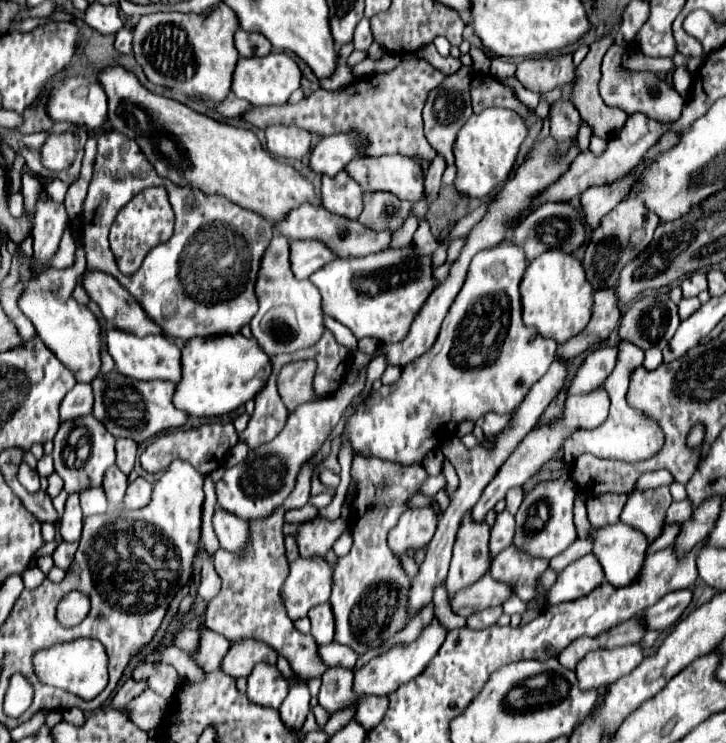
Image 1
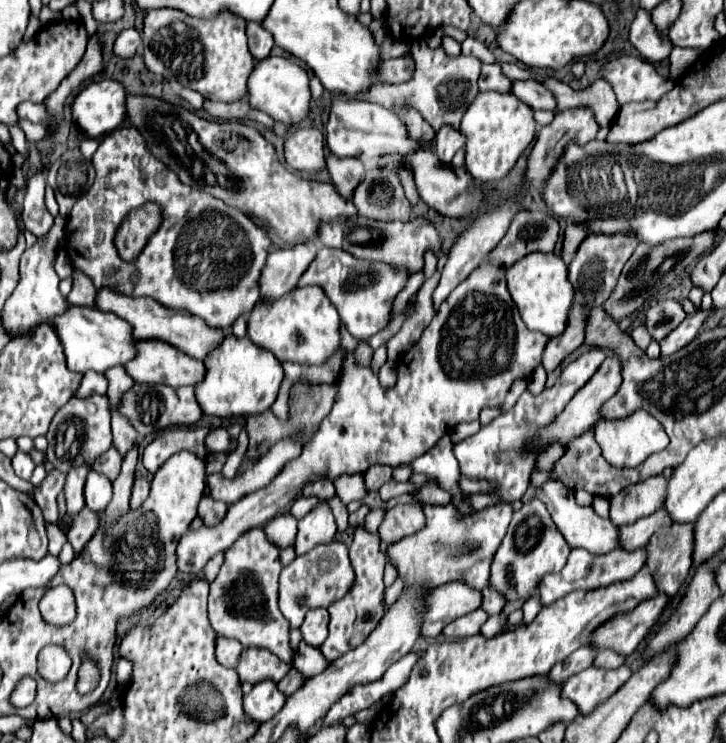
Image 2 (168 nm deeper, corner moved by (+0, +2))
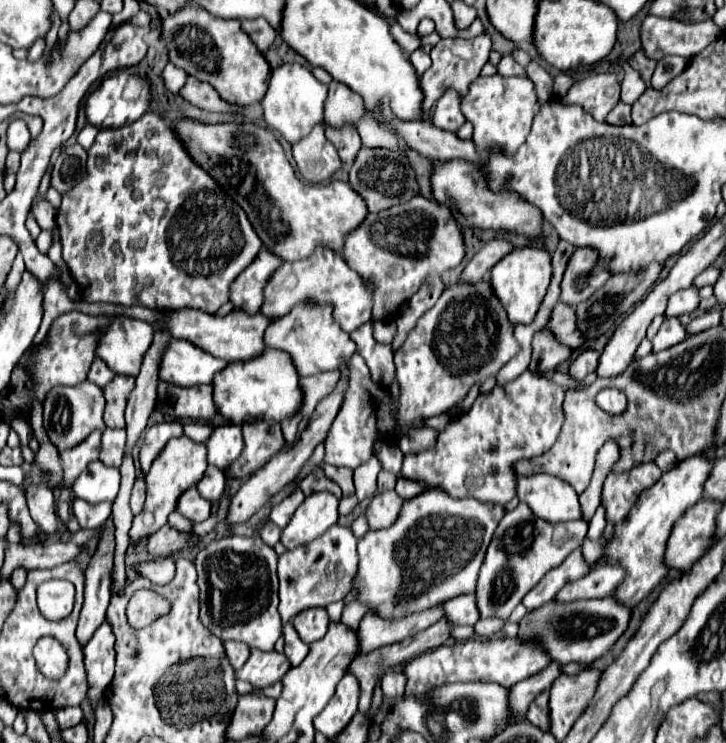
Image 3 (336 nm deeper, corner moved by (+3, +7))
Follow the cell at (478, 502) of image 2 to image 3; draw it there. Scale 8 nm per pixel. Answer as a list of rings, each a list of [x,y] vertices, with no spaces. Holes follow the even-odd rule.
[[[398,477],[398,483],[396,483],[396,493],[402,497],[402,499],[410,499],[410,497],[416,497],[418,493],[424,493],[428,489],[428,485],[424,485],[424,481],[412,481],[412,479],[406,479],[406,477]]]

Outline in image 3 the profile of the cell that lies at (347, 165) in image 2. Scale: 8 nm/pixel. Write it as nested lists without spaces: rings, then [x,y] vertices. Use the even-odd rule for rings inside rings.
[[[346,125],[342,129],[332,129],[326,127],[326,139],[338,149],[338,155],[342,157],[342,163],[350,165],[354,163],[354,157],[358,155],[362,143],[360,143],[360,135],[354,127]]]

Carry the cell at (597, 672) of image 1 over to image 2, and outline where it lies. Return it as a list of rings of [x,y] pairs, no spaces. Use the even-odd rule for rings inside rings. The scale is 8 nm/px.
[[[591,666],[581,674],[569,678],[569,682],[565,682],[565,686],[561,688],[561,696],[569,698],[579,708],[579,714],[589,714],[611,694],[615,694],[629,678],[629,666],[621,666],[617,670]]]

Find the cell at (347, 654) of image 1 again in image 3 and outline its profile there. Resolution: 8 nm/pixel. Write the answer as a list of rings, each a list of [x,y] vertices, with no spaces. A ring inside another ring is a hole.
[[[284,623],[282,627],[282,635],[286,639],[286,645],[284,645],[284,655],[288,657],[288,661],[292,663],[292,667],[300,665],[308,653],[308,647],[306,643],[302,643],[302,639],[298,637],[296,629],[290,625],[290,623]]]

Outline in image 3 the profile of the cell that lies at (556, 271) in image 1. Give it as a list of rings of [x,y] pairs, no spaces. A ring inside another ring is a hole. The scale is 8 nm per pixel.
[[[522,247],[522,249],[514,249],[502,261],[498,261],[498,265],[492,269],[490,283],[494,287],[494,293],[500,297],[508,313],[508,319],[514,325],[516,323],[530,325],[546,297],[550,279],[552,279],[552,263],[548,251],[540,247]]]

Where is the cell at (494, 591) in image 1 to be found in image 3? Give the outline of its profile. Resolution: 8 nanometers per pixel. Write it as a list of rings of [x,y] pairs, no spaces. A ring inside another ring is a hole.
[[[434,605],[426,613],[410,613],[410,617],[398,617],[396,621],[382,621],[382,617],[374,617],[374,613],[366,613],[358,635],[362,653],[374,651],[382,645],[398,643],[442,619],[442,605]]]

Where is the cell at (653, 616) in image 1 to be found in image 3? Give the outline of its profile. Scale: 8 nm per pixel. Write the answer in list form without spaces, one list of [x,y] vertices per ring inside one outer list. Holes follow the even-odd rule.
[[[614,597],[606,599],[592,599],[592,601],[574,601],[566,605],[550,605],[546,603],[544,607],[530,611],[522,621],[520,621],[520,633],[522,637],[538,637],[544,649],[552,655],[554,661],[566,665],[570,661],[578,663],[594,663],[596,659],[604,657],[618,637],[628,629],[632,609],[622,605]]]

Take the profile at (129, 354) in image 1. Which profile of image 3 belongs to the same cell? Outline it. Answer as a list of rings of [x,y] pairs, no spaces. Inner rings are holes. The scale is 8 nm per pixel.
[[[174,339],[170,345],[166,345],[166,357],[162,357],[162,369],[158,371],[158,377],[180,387],[210,385],[214,375],[226,365],[226,361],[212,357],[200,347],[194,347],[182,339]]]

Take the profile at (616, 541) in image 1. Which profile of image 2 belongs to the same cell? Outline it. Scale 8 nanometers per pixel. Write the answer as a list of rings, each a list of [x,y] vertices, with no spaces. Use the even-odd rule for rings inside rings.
[[[547,482],[541,490],[529,488],[525,492],[523,502],[527,502],[527,496],[539,498],[547,506],[547,510],[549,510],[555,526],[561,530],[561,534],[565,536],[565,540],[569,542],[571,548],[585,548],[591,554],[601,556],[601,554],[607,554],[609,550],[615,550],[619,546],[619,542],[617,542],[617,536],[619,536],[617,534],[617,526],[613,526],[611,520],[599,518],[591,506],[587,506],[587,508],[579,506],[575,502],[575,494],[567,486],[563,486],[561,482]]]

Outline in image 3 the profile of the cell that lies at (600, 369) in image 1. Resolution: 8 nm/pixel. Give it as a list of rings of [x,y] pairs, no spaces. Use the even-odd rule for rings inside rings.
[[[524,371],[518,379],[514,379],[514,381],[508,383],[506,387],[494,387],[492,393],[480,395],[480,397],[474,401],[474,405],[470,407],[470,411],[468,411],[466,415],[462,415],[462,417],[458,417],[458,419],[452,419],[452,421],[448,423],[448,427],[438,435],[436,449],[422,451],[422,453],[418,453],[418,455],[406,455],[406,457],[404,457],[402,475],[408,477],[408,479],[420,479],[420,481],[424,481],[424,483],[428,483],[428,485],[432,485],[432,487],[440,487],[440,489],[444,489],[446,493],[450,493],[452,497],[474,497],[474,499],[478,499],[478,501],[490,501],[490,503],[504,503],[504,505],[506,505],[508,501],[512,501],[512,499],[516,497],[516,493],[514,493],[514,461],[530,459],[530,457],[538,457],[538,455],[546,453],[546,451],[554,445],[554,441],[556,441],[556,437],[558,437],[558,433],[560,433],[560,427],[562,427],[562,423],[564,423],[560,391],[564,391],[564,389],[558,387],[554,381],[550,381],[550,379],[546,379],[546,377],[540,377],[540,375],[532,375],[530,371]]]

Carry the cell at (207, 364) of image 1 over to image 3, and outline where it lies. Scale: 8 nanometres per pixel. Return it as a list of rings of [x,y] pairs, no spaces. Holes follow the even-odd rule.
[[[266,349],[262,357],[254,361],[236,361],[226,365],[218,377],[214,377],[214,405],[218,413],[228,419],[254,421],[266,417],[266,421],[282,421],[298,411],[302,403],[302,391],[298,387],[298,373],[290,361],[290,355],[280,349]]]

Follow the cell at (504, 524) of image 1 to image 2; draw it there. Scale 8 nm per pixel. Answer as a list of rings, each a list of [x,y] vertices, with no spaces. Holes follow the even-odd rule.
[[[499,502],[483,510],[461,514],[453,504],[447,504],[423,506],[423,512],[427,518],[423,530],[387,546],[387,560],[395,566],[397,576],[405,582],[405,588],[425,586],[435,590],[441,584],[457,580],[475,590],[489,586],[489,566],[511,522],[511,506]]]

